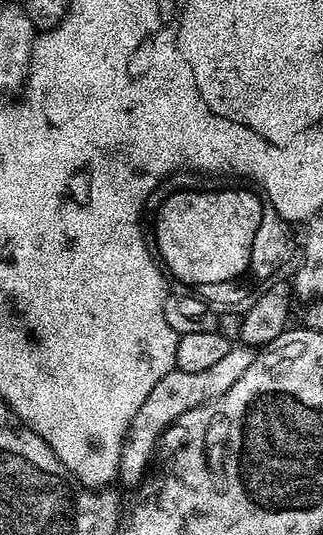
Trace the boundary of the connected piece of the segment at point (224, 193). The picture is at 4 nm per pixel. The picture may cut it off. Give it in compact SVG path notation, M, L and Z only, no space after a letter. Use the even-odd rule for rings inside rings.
M221 187L217 193L172 197L172 201L164 205L164 213L160 213L160 242L154 248L164 249L164 257L168 257L167 272L176 276L181 286L187 281L226 283L237 280L249 272L254 239L258 235L258 223L262 223L262 207L265 202L259 192L248 189Z

